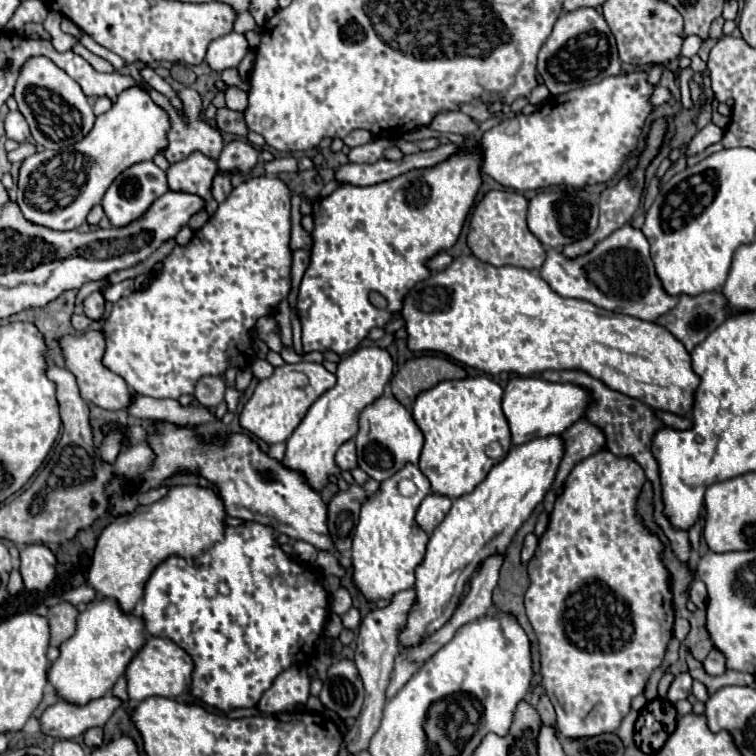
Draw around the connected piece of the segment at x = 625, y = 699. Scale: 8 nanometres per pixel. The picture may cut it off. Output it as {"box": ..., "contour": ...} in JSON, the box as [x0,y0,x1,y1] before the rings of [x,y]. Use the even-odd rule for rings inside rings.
{"box":[524,449,674,739],"contour":[[[602,449],[600,453],[580,461],[568,475],[566,483],[564,483],[564,493],[556,499],[550,523],[546,533],[542,535],[538,549],[534,553],[534,557],[528,563],[528,575],[530,575],[530,587],[526,591],[526,599],[524,599],[524,607],[526,607],[526,615],[536,631],[538,637],[538,647],[540,647],[540,673],[542,673],[542,683],[544,689],[556,709],[556,727],[560,731],[560,735],[568,737],[568,739],[584,739],[584,737],[592,737],[592,735],[602,735],[602,733],[612,733],[618,731],[624,715],[630,711],[630,701],[632,697],[640,695],[644,691],[644,685],[650,677],[650,673],[662,663],[668,641],[672,639],[672,623],[674,623],[674,609],[672,609],[672,593],[670,593],[670,573],[664,569],[662,561],[660,561],[660,551],[662,551],[662,543],[650,535],[640,519],[634,513],[634,503],[636,497],[640,493],[642,483],[646,481],[644,471],[640,469],[640,465],[636,461],[632,461],[630,457],[626,459],[618,459],[614,457],[608,449]]]}

